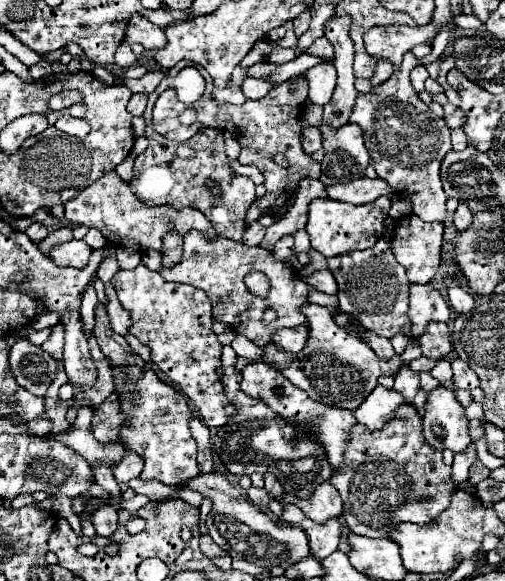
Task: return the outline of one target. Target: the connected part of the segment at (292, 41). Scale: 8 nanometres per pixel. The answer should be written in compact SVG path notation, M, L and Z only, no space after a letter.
M284 27L284 29L286 29L286 35L284 35L284 39L282 39L278 45L280 45L280 47L288 47L288 49L294 49L296 57L298 57L298 55L302 55L304 51L300 51L300 49L298 49L298 37L296 37L294 29L292 29L292 27Z

